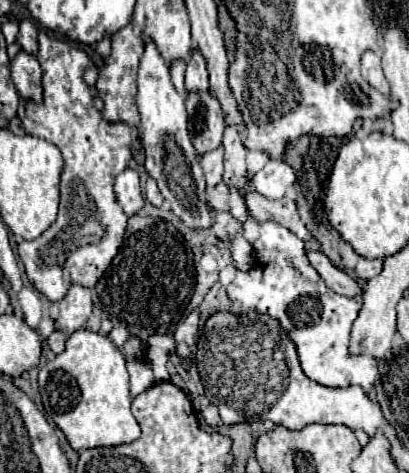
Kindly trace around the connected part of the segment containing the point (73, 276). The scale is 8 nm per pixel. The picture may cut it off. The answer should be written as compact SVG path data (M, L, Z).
M44 30L38 34L38 46L44 98L42 104L28 102L22 124L26 134L44 138L62 152L64 170L56 222L36 240L20 242L18 256L22 256L26 276L34 288L50 302L58 302L70 284L92 288L124 242L128 218L114 198L112 182L126 170L132 158L132 128L128 124L102 120L102 114L94 108L92 92L82 78L90 64L86 52L70 46L66 40L50 38Z

